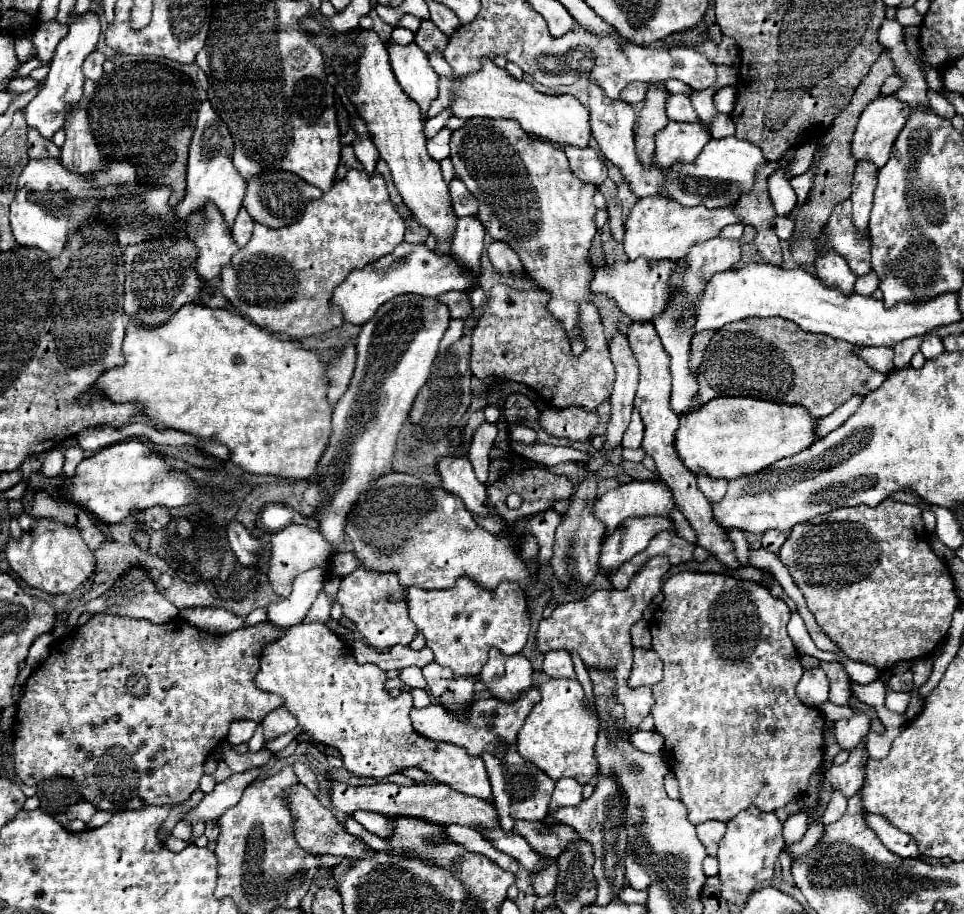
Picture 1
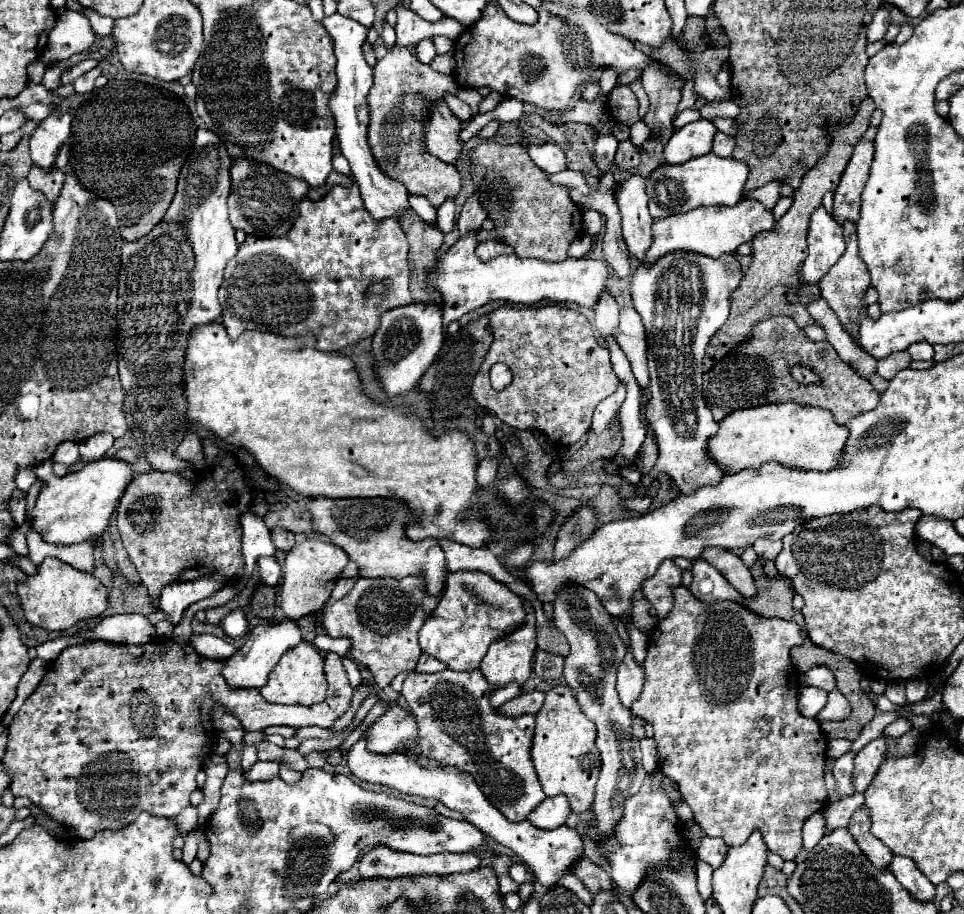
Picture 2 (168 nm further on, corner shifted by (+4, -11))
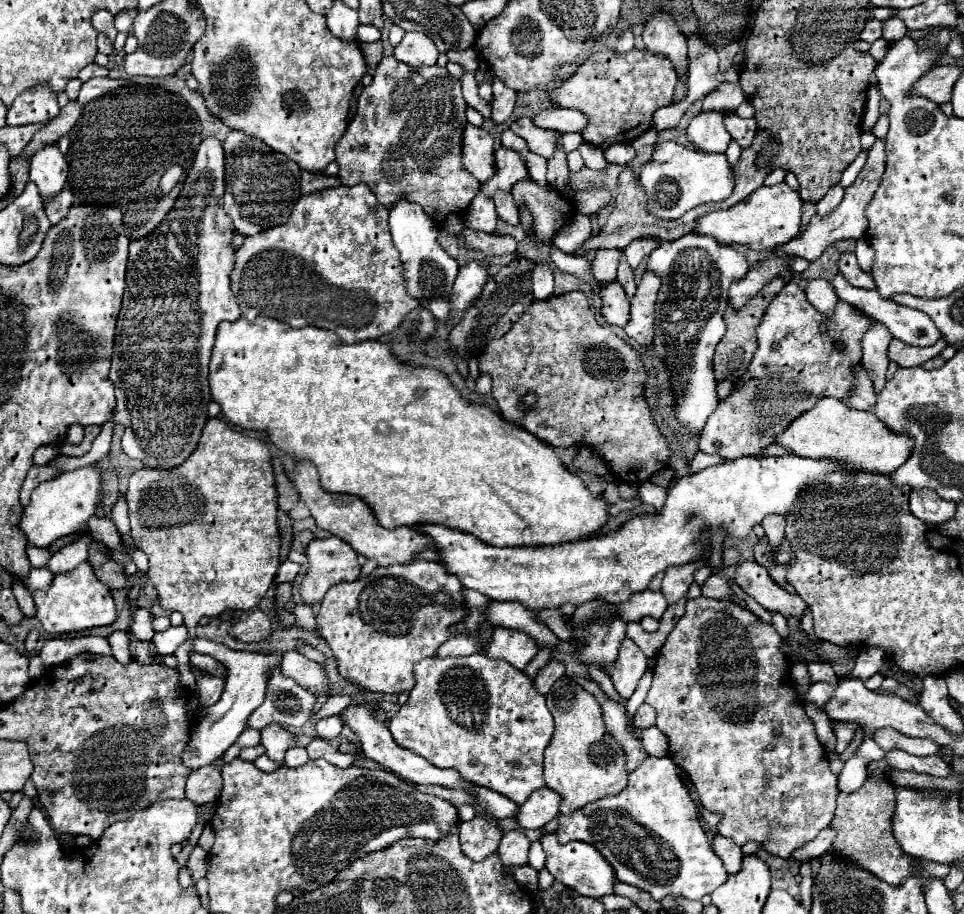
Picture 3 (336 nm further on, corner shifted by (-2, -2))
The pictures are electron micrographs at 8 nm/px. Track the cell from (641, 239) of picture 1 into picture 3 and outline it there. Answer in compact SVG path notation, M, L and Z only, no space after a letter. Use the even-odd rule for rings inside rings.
M786 183L774 185L774 187L760 187L752 195L748 195L746 201L740 201L738 205L724 209L724 211L712 211L698 219L698 233L714 237L720 245L732 245L740 243L750 249L762 251L772 249L778 245L788 243L798 235L802 227L802 199L798 191L792 191Z

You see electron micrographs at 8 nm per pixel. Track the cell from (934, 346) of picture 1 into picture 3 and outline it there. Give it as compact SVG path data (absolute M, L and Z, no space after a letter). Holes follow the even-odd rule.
M836 275L830 283L832 283L832 287L836 287L836 295L840 295L840 301L846 301L846 303L852 305L852 307L860 307L860 311L864 311L864 313L868 313L872 319L884 323L884 325L888 327L888 331L890 331L896 339L900 339L900 341L904 341L904 343L908 343L908 345L928 347L928 345L934 345L934 343L942 337L940 331L938 331L938 327L932 323L932 319L930 319L926 313L918 311L918 309L910 309L910 307L898 305L898 303L894 303L894 301L882 299L876 289L874 289L874 291L866 291L866 289L852 287L842 275Z

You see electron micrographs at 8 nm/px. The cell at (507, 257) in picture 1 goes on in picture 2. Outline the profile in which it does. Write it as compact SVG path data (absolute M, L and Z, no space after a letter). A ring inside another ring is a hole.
M482 242L476 246L476 256L484 262L494 260L496 256L502 256L502 254L512 254L512 248L504 242Z

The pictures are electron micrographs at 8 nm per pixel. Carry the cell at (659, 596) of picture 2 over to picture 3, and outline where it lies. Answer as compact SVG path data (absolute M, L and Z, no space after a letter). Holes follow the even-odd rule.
M706 554L703 559L691 561L682 567L666 569L666 575L662 581L662 593L668 599L668 603L676 603L688 593L690 585L694 583L694 571L706 564L708 556Z

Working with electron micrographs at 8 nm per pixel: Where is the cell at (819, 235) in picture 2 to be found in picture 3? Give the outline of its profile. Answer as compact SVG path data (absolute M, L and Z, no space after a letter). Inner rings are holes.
M834 185L834 187L830 187L828 189L828 193L818 201L818 215L828 215L828 213L832 213L836 207L838 207L838 203L842 201L842 197L844 197L844 187L842 185Z

